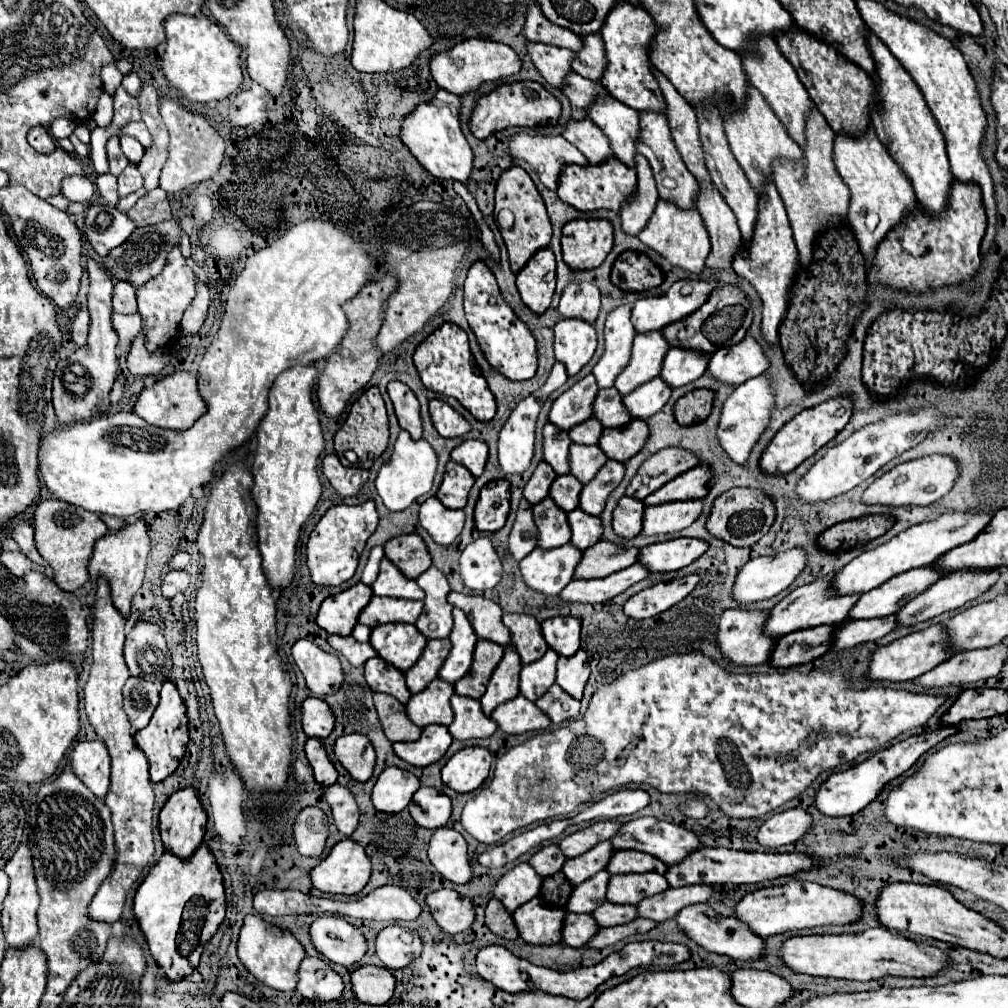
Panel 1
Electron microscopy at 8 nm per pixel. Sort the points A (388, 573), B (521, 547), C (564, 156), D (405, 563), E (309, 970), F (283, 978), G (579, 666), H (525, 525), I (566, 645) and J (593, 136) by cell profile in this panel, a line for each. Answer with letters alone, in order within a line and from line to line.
A
B H
C
D
E
F
G
I
J

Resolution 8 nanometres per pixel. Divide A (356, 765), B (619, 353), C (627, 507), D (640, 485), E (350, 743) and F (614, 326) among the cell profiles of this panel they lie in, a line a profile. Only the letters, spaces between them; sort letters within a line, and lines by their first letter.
A E
B F
C
D

